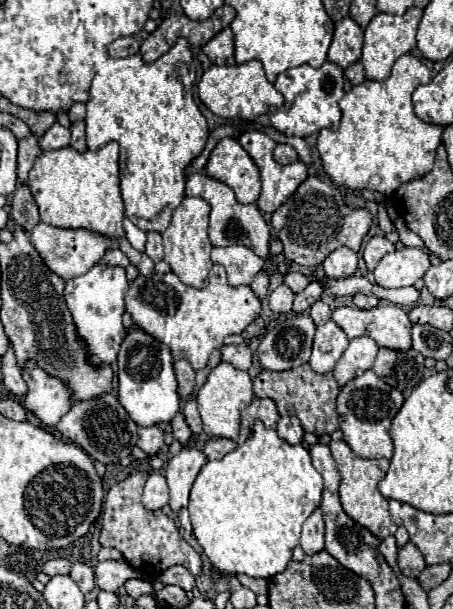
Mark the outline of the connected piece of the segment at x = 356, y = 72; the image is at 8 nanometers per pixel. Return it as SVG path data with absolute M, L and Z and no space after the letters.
M354 62L354 64L350 64L346 70L344 70L344 76L350 80L350 84L352 86L356 86L356 84L362 84L364 82L364 68L362 68L362 64L360 62Z

